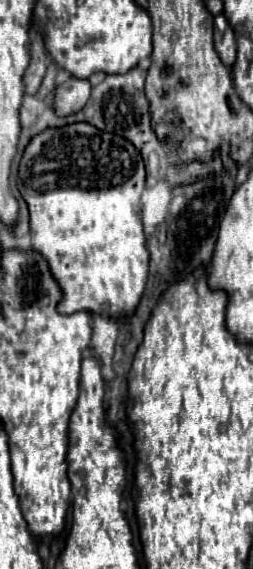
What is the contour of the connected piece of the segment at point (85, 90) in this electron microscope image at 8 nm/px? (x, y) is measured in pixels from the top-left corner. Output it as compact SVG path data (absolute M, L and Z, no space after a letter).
M71 77L65 83L55 87L55 101L53 101L53 109L59 117L67 117L73 113L79 113L85 103L89 101L91 95L91 85L87 79L77 79Z

